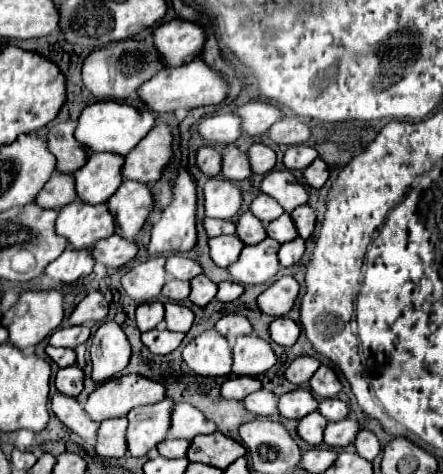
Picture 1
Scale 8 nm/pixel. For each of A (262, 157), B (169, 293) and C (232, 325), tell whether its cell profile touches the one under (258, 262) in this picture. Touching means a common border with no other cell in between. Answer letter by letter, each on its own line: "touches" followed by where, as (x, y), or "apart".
A: apart
B: apart
C: apart

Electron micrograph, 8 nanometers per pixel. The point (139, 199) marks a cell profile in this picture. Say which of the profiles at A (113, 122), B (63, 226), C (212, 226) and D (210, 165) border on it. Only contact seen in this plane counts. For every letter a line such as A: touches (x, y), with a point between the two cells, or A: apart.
A: apart
B: touches (111, 216)
C: apart
D: apart

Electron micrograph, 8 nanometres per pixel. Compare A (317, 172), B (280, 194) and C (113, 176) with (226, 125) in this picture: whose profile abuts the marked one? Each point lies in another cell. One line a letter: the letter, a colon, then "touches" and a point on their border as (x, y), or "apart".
A: apart
B: apart
C: apart

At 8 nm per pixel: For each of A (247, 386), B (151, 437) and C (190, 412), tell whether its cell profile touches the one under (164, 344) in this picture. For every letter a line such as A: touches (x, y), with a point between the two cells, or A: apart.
A: apart
B: apart
C: apart

